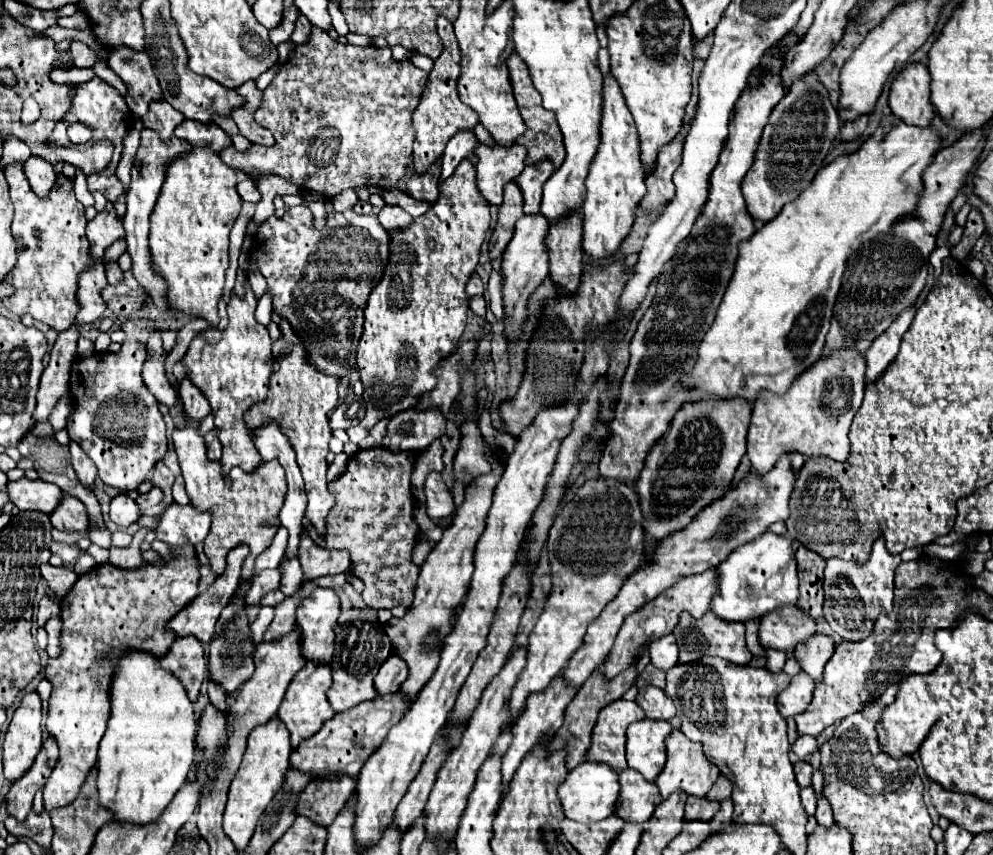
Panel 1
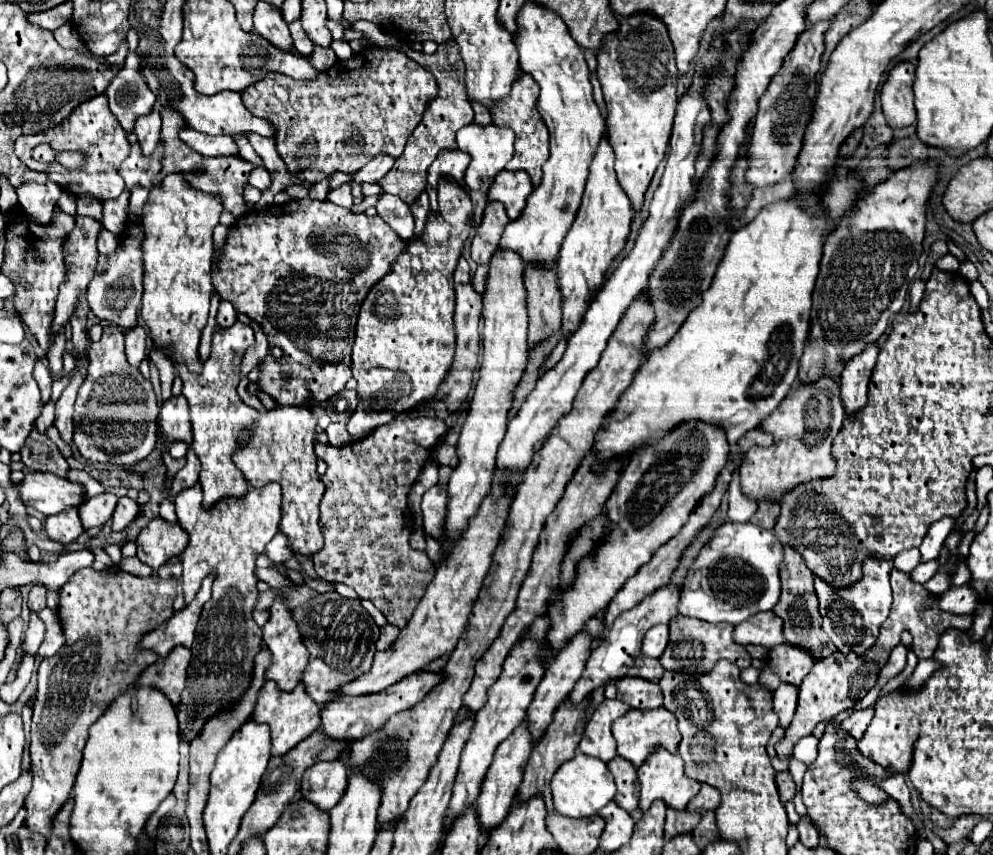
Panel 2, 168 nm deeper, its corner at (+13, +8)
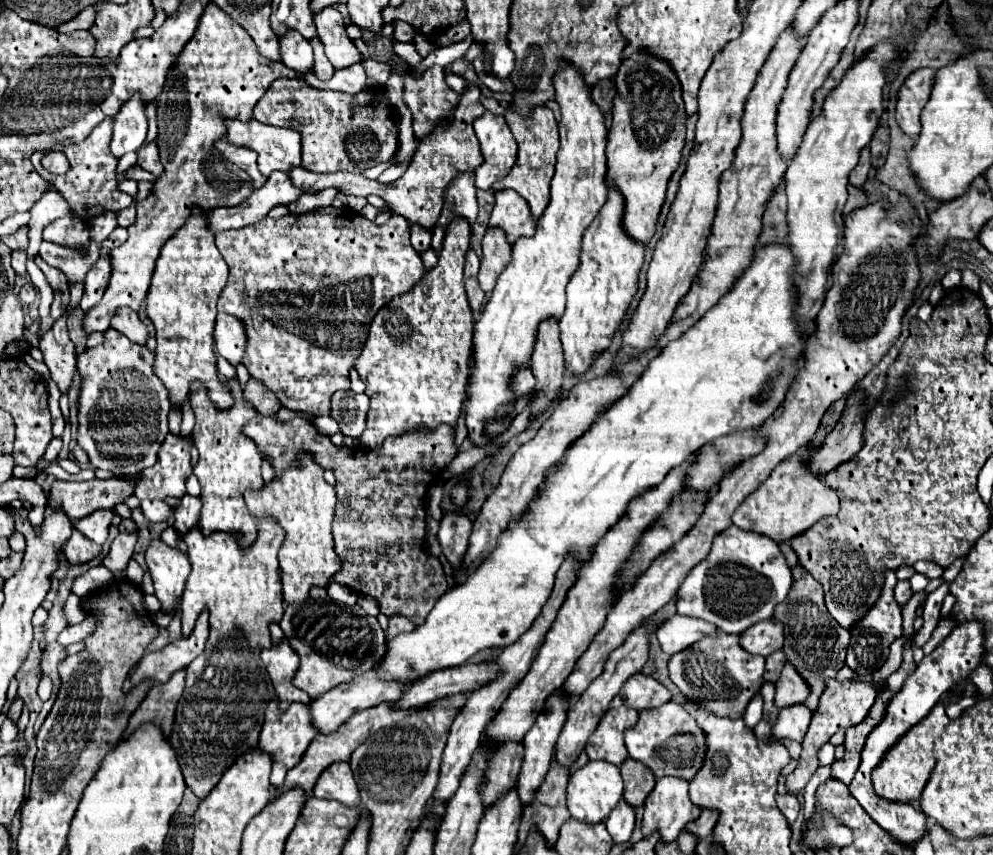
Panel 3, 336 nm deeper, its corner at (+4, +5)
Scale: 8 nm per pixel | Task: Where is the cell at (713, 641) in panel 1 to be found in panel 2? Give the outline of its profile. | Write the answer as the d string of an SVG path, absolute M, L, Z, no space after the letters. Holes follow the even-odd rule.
M676 615L670 621L670 641L660 657L660 663L664 669L676 669L676 671L680 671L680 667L688 671L708 671L718 659L730 659L740 669L746 669L750 667L750 655L742 645L738 645L732 639L732 631L734 625L730 623L706 623L702 619Z

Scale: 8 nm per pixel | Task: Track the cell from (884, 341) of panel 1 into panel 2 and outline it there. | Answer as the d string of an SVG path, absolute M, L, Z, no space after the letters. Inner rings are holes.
M872 343L864 347L862 353L858 353L858 357L854 355L842 371L842 399L846 401L848 415L854 409L862 407L862 403L866 403L866 389L878 353L880 353L878 343Z

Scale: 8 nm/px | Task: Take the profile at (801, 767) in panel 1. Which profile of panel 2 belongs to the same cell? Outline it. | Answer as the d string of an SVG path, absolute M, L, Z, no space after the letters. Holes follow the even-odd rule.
M780 771L776 775L776 783L778 783L778 791L780 791L782 803L790 801L794 797L794 793L796 793L796 785L794 785L794 779L792 779L790 771Z

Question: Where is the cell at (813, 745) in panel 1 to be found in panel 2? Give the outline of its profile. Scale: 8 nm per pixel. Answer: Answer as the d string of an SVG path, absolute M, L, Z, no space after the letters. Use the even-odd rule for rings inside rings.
M814 735L802 737L796 745L794 745L794 759L804 761L806 765L810 765L810 761L816 759L816 747L818 747L818 739Z

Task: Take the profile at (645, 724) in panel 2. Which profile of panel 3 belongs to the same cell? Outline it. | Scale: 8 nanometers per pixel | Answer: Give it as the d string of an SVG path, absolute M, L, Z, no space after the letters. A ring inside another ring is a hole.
M667 702L659 708L641 710L639 722L625 734L625 744L633 760L643 762L657 778L675 776L691 780L703 766L707 754L707 740L703 728L697 726L695 718L683 710L677 702Z

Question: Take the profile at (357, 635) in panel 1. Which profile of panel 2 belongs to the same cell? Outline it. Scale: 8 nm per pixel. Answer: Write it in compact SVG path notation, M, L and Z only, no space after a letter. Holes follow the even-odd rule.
M308 585L296 587L292 595L294 599L290 605L294 607L294 617L302 627L302 637L306 639L306 647L310 651L310 663L302 675L302 681L306 683L306 693L322 707L336 697L342 685L370 671L380 627L358 599L344 599L338 593L330 593L330 603L324 603L318 601L318 593Z

